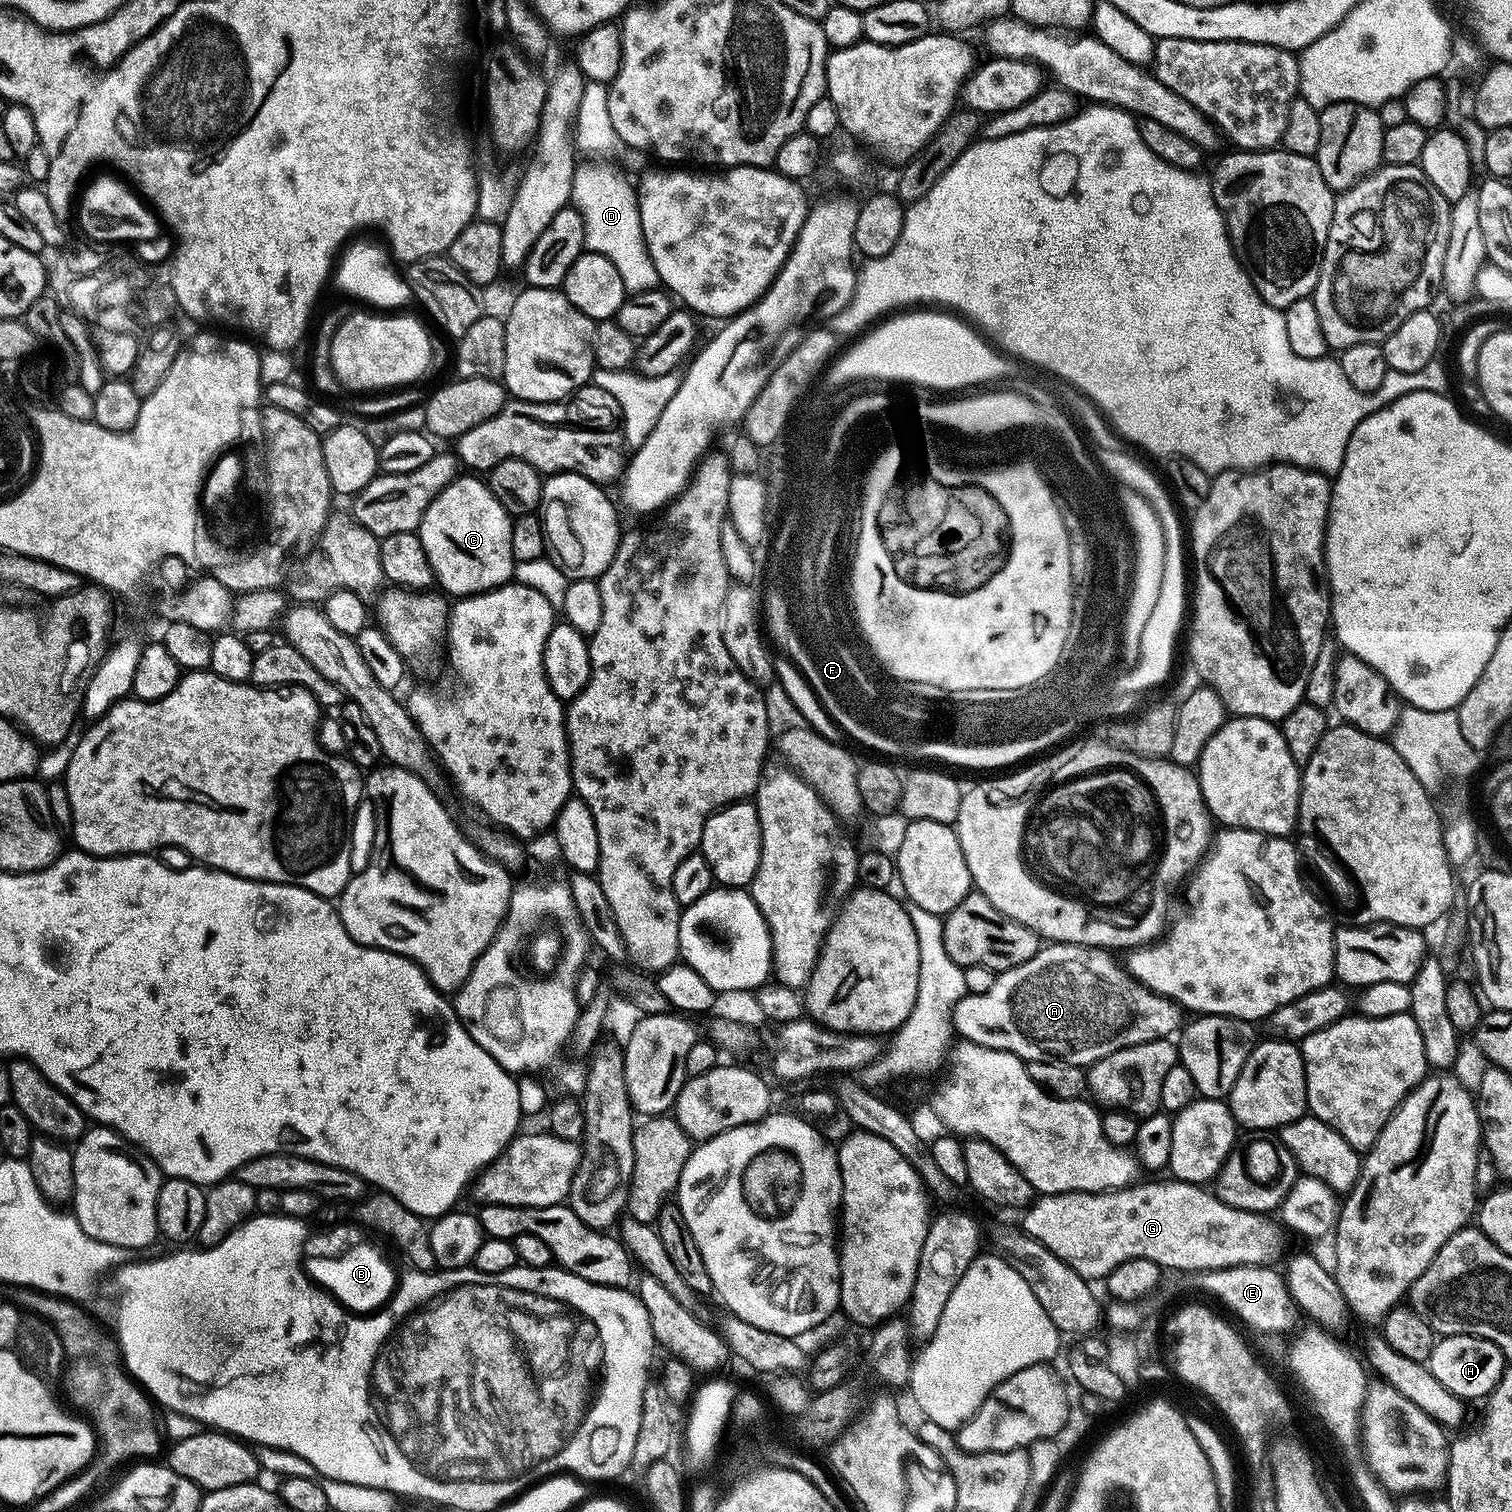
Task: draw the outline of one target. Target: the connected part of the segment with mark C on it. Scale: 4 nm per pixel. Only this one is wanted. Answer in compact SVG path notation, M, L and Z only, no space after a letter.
M472 474L457 475L430 502L418 529L435 583L441 584L452 598L476 596L509 583L514 576L510 550L512 522L513 517L494 498L483 479Z

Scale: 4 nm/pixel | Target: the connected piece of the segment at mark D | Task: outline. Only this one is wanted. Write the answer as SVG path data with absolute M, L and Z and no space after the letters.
M600 166L579 167L571 186L571 205L583 216L585 247L602 254L617 267L627 293L644 292L659 285L659 276L650 258L641 228L637 189L620 175Z

